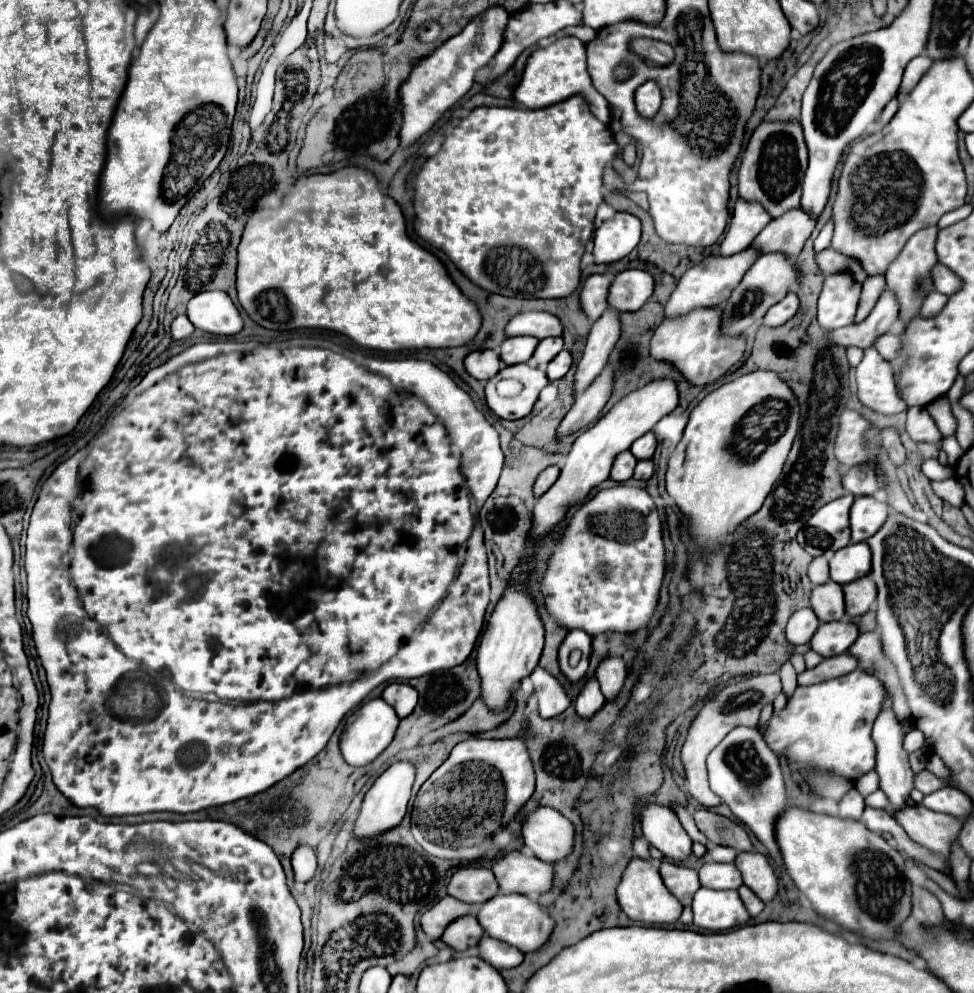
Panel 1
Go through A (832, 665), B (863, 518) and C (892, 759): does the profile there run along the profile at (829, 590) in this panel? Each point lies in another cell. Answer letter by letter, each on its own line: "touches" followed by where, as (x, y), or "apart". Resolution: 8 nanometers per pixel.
A: apart
B: apart
C: apart

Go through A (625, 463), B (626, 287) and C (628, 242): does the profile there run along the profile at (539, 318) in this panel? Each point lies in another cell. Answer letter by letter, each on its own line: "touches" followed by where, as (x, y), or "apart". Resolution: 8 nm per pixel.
A: apart
B: apart
C: apart

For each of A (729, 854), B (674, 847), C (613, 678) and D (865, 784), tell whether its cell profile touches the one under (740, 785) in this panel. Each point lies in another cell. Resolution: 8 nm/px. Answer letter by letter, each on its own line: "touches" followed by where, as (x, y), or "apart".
A: apart
B: apart
C: apart
D: apart

